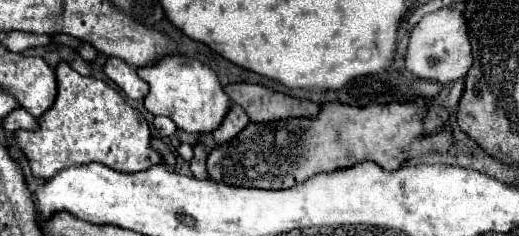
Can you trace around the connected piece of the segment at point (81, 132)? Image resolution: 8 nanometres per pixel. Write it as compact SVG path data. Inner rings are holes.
M58 63L58 67L54 69L56 73L56 85L58 85L58 93L56 93L56 101L54 105L40 115L38 121L38 129L36 131L16 131L16 143L18 147L24 151L32 175L36 179L52 179L52 175L56 175L58 171L66 169L66 167L76 167L76 165L84 165L84 163L102 163L106 167L112 167L120 173L138 173L144 171L152 165L158 165L162 161L162 157L150 147L150 129L146 119L142 117L140 111L132 109L116 89L112 89L110 85L106 85L104 81L98 81L94 77L82 77L80 73L76 73L68 63Z

